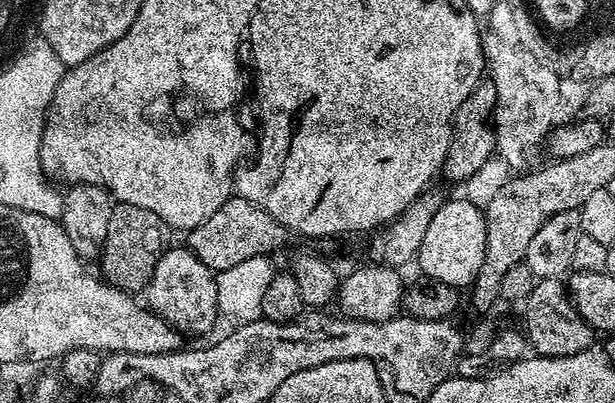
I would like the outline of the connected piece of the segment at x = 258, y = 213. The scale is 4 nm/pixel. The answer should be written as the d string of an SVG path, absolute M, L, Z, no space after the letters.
M230 196L223 208L219 208L203 224L199 224L194 230L188 231L187 249L207 268L214 272L220 272L227 268L235 268L235 264L243 264L243 260L248 258L259 258L262 256L271 256L275 250L281 250L285 242L294 241L295 235L292 230L279 224L263 208L251 204L246 198Z

